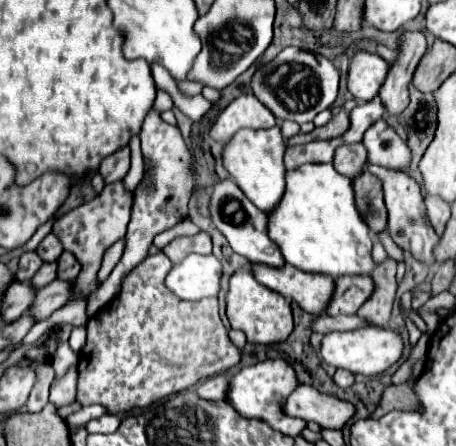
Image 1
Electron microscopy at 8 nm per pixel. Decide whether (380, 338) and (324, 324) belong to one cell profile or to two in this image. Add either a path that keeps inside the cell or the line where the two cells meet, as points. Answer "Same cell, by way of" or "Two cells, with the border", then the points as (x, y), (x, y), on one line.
Two cells, with the border (324, 334), (331, 333), (334, 331), (353, 331), (354, 329), (365, 327), (365, 324)

